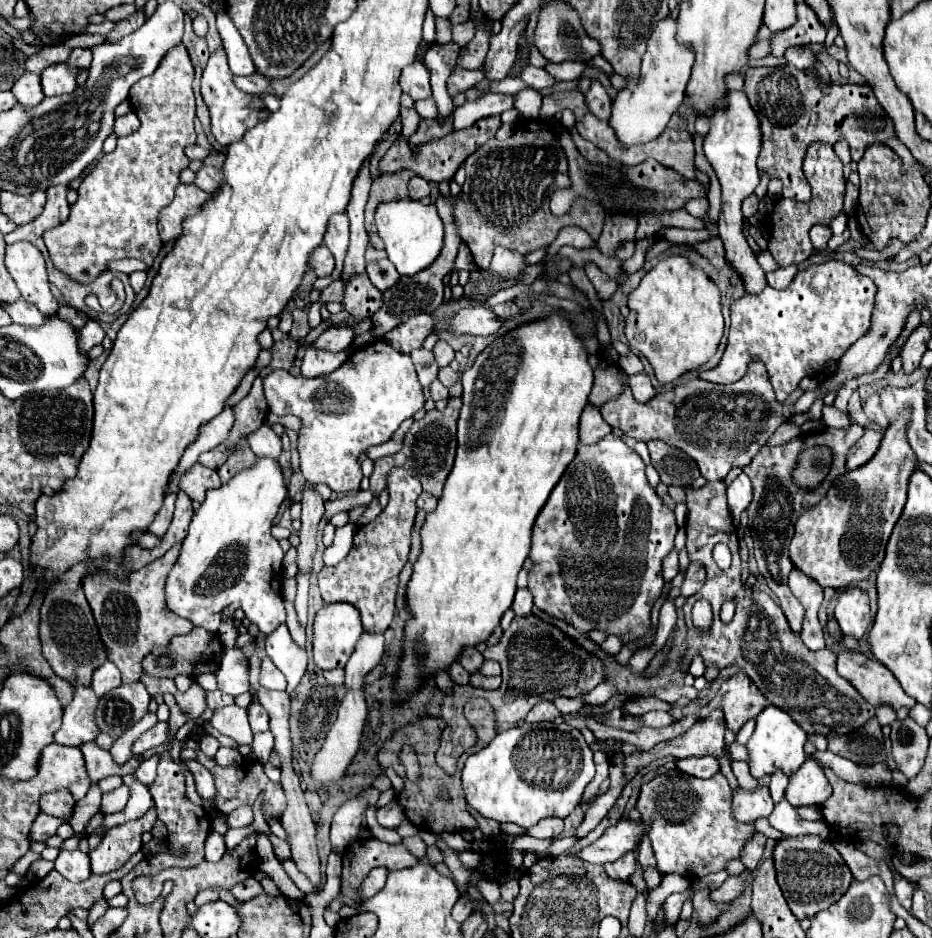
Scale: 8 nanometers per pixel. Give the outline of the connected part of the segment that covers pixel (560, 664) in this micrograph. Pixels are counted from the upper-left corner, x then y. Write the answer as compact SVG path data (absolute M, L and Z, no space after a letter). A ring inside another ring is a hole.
M516 618L510 628L504 632L502 640L496 646L486 648L484 658L496 660L502 666L502 686L492 692L462 690L460 696L444 696L442 714L448 724L466 724L462 716L462 706L468 698L486 698L496 712L496 722L516 724L526 718L526 714L540 700L554 700L558 696L578 696L582 692L590 692L604 678L602 660L590 656L582 648L574 646L556 626L536 618Z

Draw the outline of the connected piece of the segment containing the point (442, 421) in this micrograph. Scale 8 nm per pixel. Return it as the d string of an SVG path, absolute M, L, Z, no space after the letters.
M450 398L448 406L444 408L444 412L438 412L438 410L426 412L426 416L422 420L414 422L412 428L406 432L404 448L398 454L392 454L392 456L376 460L374 472L370 476L370 488L374 490L376 496L384 490L390 470L396 468L396 466L402 466L404 470L408 470L410 474L414 474L422 482L424 490L428 490L436 498L440 498L444 482L446 482L446 478L448 478L448 474L452 470L452 464L454 464L454 454L456 454L456 418L458 418L460 406L462 406L460 398Z

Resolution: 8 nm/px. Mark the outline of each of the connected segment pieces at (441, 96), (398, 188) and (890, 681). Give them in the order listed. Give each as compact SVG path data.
M432 44L430 50L424 54L424 62L426 68L430 70L430 82L432 82L432 98L436 100L438 106L438 116L436 120L444 120L446 116L450 116L454 112L454 104L452 98L446 92L446 80L450 76L450 72L456 66L456 58L458 58L460 48L456 44Z
M398 170L394 174L380 174L372 182L370 198L368 198L368 242L376 250L382 250L384 246L380 244L380 236L376 236L376 224L374 224L374 210L380 202L384 200L394 200L394 198L408 198L408 180L414 174L410 170Z
M848 652L838 654L838 674L844 676L860 692L860 696L874 708L886 704L894 710L914 708L916 700L910 698L898 680L878 660L856 656Z

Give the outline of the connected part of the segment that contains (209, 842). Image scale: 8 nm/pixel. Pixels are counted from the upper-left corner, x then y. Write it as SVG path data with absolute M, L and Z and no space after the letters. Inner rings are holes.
M210 832L206 838L206 860L208 862L218 862L226 852L226 844L224 844L224 836L218 832Z

